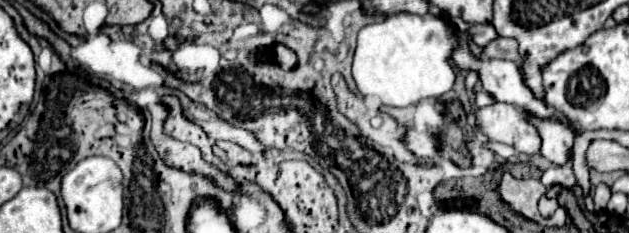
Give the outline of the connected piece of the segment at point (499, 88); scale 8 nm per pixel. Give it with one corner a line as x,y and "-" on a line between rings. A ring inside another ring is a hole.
463,37
459,39
459,49
453,53
453,61
455,61
457,67
463,67
463,69
467,69
467,71
469,71
469,69
475,69
475,71
479,73
479,79
483,81
485,91
487,91
489,95
493,95
497,101
513,103
515,107
519,107
521,111
525,111
527,115
531,115
531,117
535,117
535,119
557,119
557,121
561,121
567,129
571,129
573,135
579,135
579,133
581,133
579,129
573,129
573,123
571,123
561,111
555,111
555,107
551,107
545,99
535,97
535,93
523,83
523,79
521,79
521,75
519,75
519,69
517,69
517,65
515,65
513,61
501,61
501,59
475,59
475,57
469,53
469,49
467,49

